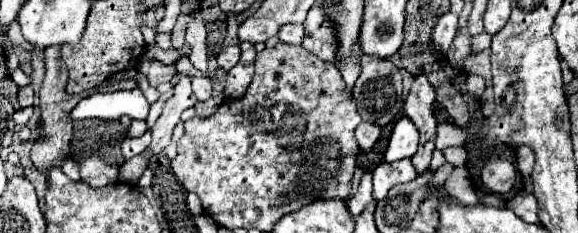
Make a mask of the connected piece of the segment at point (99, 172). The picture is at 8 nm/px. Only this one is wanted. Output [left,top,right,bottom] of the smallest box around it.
[78,153,118,187]

